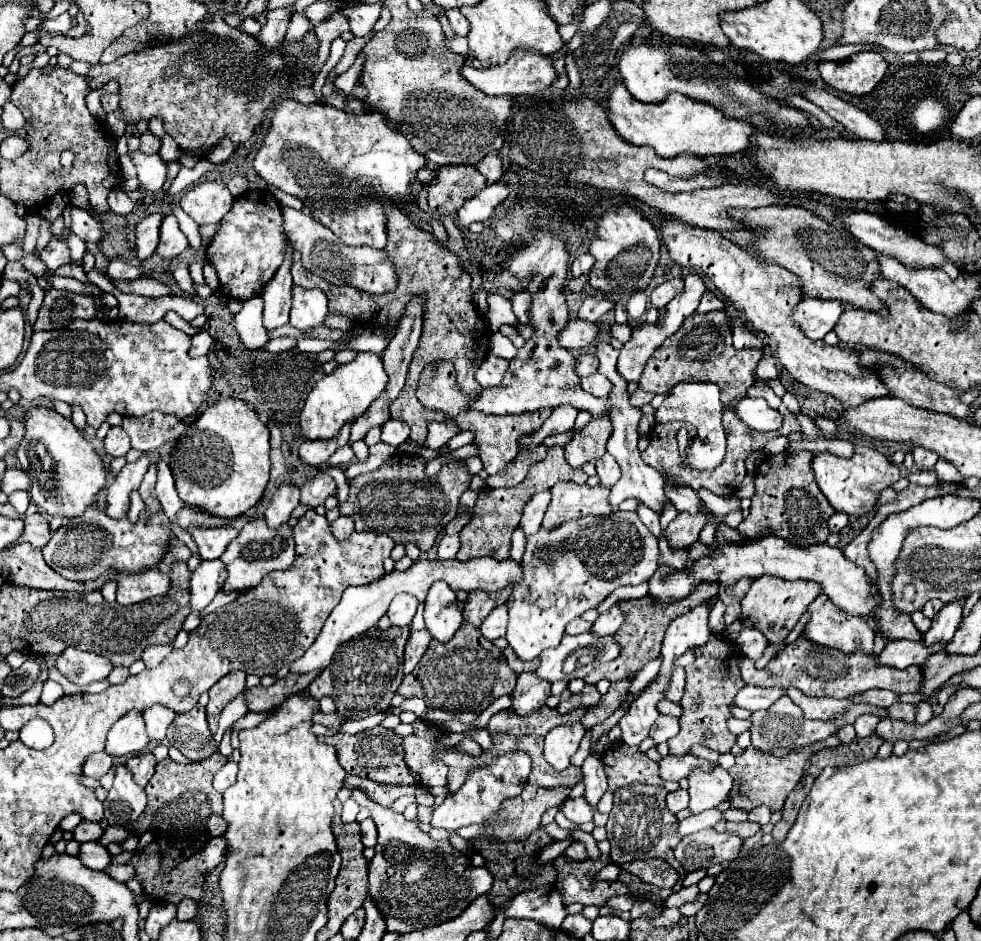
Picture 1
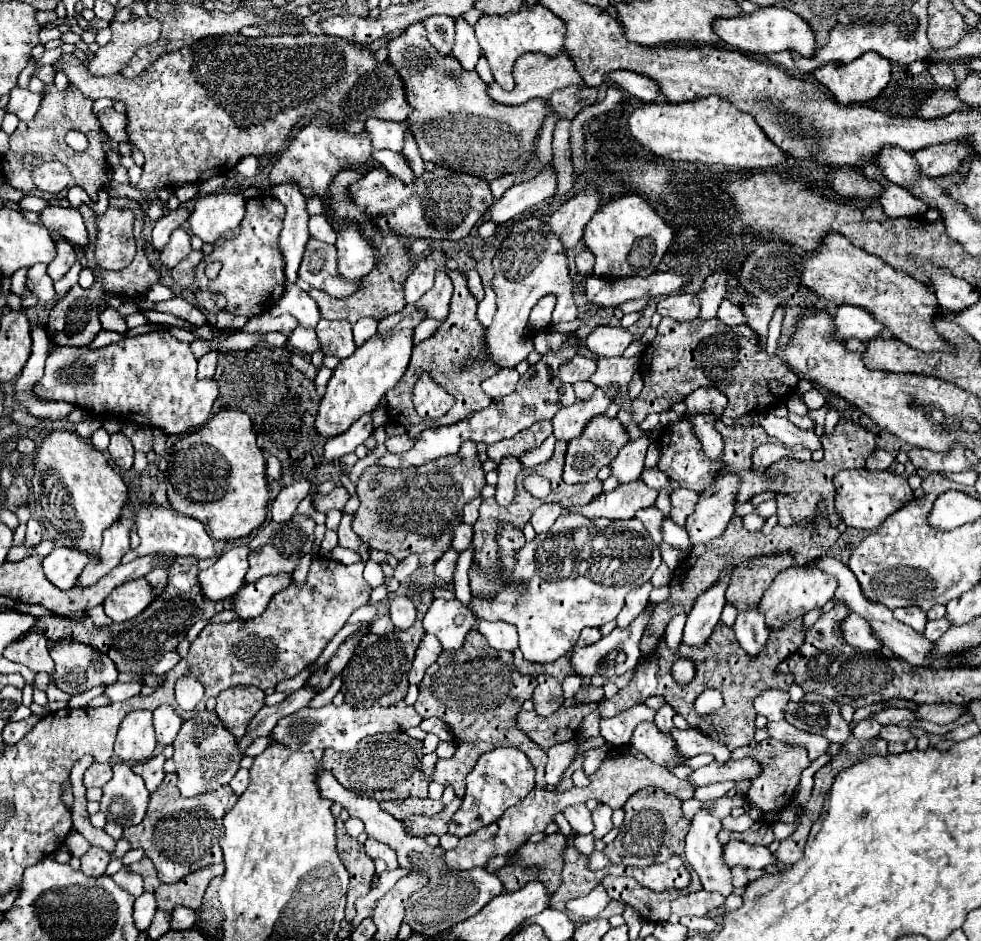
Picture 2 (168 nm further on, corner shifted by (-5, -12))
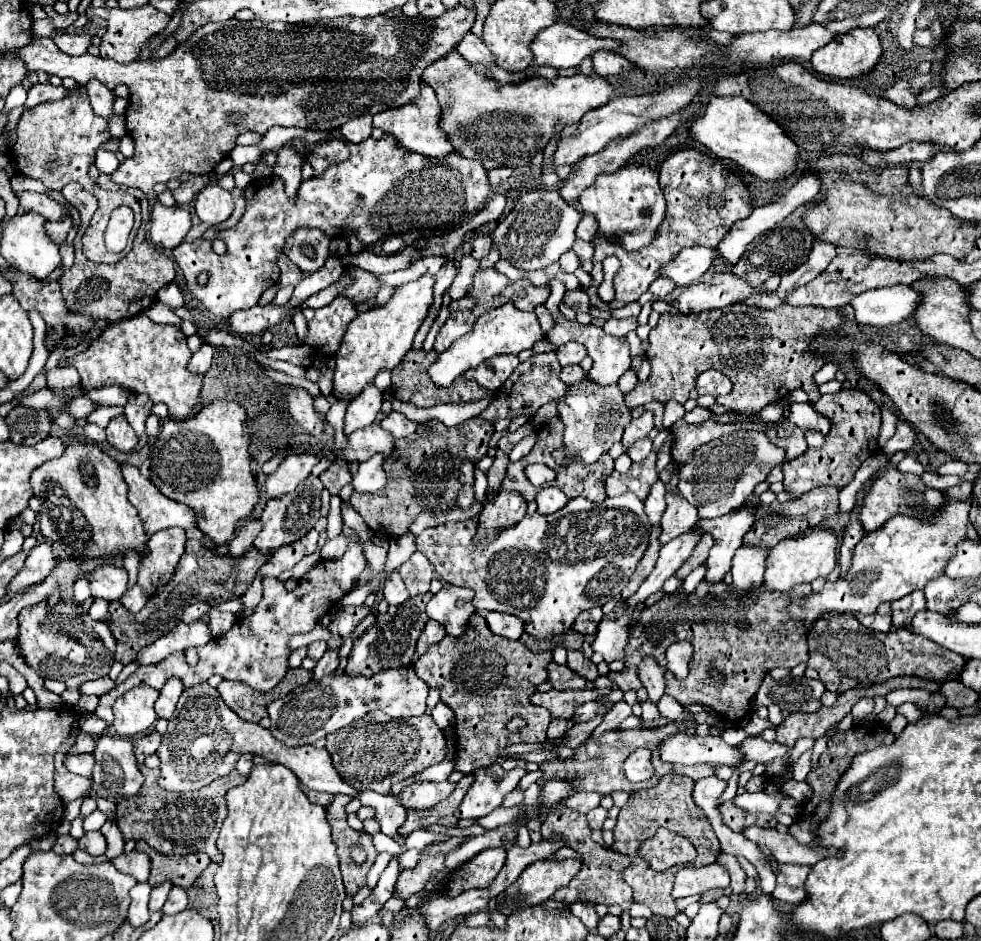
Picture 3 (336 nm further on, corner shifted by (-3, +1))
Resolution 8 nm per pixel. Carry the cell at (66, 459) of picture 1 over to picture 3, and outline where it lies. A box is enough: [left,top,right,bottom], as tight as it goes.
[30,440,146,558]

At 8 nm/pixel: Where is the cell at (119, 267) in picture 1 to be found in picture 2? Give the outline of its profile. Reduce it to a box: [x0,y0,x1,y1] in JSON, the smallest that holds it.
[146,283,174,303]

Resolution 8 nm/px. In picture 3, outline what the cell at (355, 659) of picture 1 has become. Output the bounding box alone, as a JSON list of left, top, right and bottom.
[346,592,432,676]

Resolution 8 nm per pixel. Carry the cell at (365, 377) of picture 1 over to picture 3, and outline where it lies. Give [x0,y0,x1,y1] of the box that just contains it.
[332,276,432,400]

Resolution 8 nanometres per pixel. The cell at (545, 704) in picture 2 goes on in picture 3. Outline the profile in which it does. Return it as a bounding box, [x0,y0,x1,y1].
[548,662,594,690]

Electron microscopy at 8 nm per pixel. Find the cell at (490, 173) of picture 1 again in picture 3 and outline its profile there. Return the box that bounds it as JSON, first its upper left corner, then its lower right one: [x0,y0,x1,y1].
[488,168,512,186]

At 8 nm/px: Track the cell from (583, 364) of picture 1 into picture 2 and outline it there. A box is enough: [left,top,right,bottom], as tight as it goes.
[560,355,596,383]

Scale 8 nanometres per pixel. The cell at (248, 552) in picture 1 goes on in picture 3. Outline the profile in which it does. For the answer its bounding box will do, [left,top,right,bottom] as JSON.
[254,476,322,552]

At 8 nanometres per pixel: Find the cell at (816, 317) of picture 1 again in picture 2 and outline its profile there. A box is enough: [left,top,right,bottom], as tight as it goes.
[834,305,886,341]

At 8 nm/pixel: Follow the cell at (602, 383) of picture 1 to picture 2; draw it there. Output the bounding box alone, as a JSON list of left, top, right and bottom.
[574,381,594,399]

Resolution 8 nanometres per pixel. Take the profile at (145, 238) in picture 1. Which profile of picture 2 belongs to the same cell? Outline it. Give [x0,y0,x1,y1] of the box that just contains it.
[152,205,190,251]

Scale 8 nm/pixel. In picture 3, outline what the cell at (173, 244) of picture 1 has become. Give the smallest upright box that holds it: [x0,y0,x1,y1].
[150,204,192,252]

